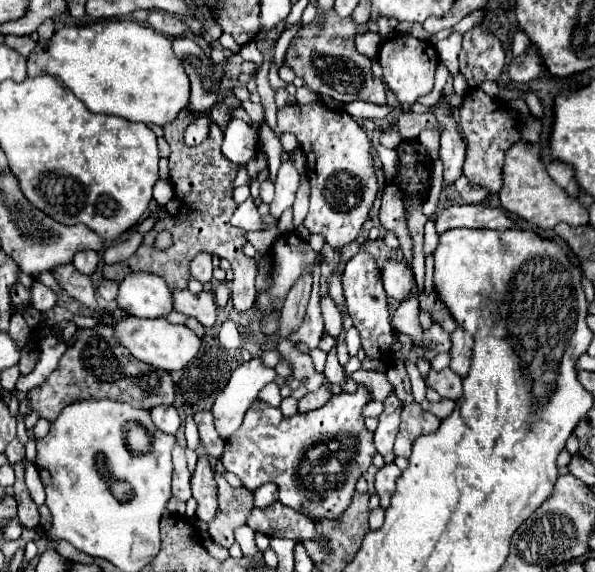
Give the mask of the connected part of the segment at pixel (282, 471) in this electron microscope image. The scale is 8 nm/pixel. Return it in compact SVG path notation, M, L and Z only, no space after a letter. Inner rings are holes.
M356 384L356 392L340 392L334 394L324 408L294 414L284 418L280 408L272 408L262 400L254 400L254 404L246 412L246 420L240 430L226 440L222 462L228 472L236 474L248 490L256 490L266 482L274 482L280 490L280 502L314 518L314 520L336 520L350 506L350 500L356 490L356 482L372 464L372 456L376 454L372 432L364 426L362 408L372 402L372 394L366 386Z

